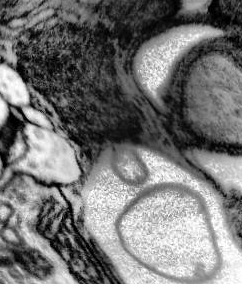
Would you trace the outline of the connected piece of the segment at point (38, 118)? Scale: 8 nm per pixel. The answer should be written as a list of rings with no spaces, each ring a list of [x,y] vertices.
[[[30,106],[30,110],[28,112],[22,112],[24,114],[24,118],[26,120],[30,120],[30,122],[34,122],[34,124],[38,124],[38,126],[46,126],[46,128],[50,128],[52,124],[50,124],[50,120],[44,116],[44,112],[40,112],[40,110],[36,110],[34,106]]]

